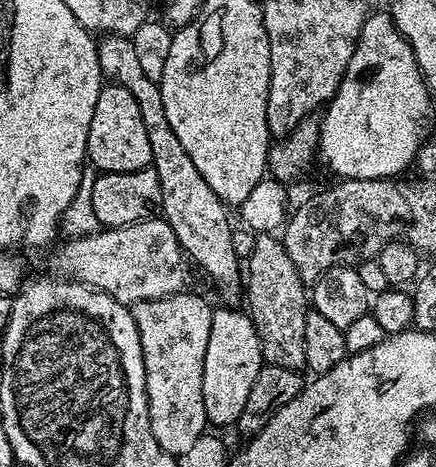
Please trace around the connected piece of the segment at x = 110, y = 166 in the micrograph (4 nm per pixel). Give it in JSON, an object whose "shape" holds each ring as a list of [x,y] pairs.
{"shape":[[[107,84],[97,96],[97,108],[93,108],[93,120],[89,123],[87,162],[104,174],[137,172],[150,167],[151,149],[145,120],[141,120],[141,108],[137,108],[137,100],[133,100],[129,88]]]}

